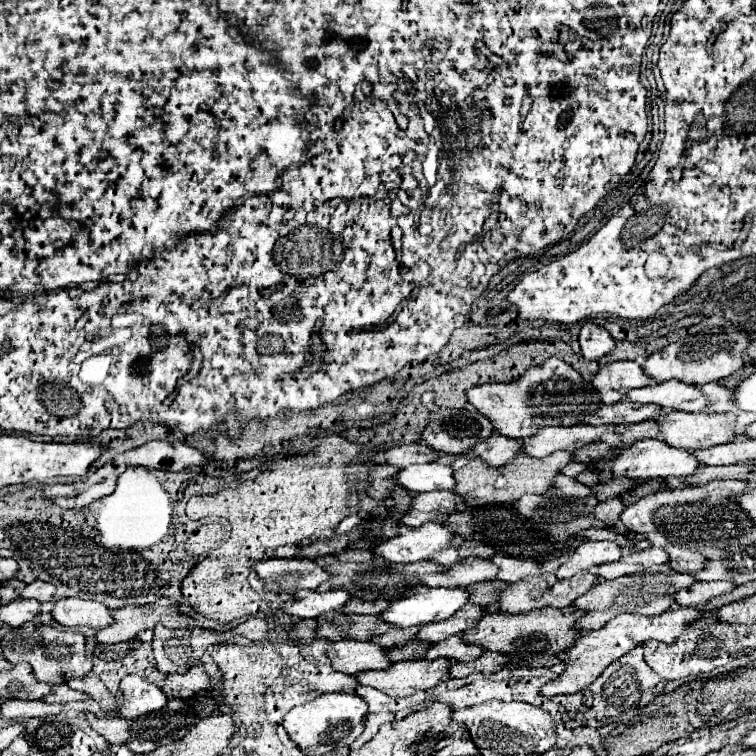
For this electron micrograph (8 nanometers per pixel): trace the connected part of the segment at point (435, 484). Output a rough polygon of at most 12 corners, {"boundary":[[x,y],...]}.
{"boundary":[[408,466],[398,482],[414,494],[456,488],[454,468]]}

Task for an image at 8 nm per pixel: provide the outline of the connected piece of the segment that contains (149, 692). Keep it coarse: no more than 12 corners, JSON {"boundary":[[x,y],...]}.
{"boundary":[[138,674],[120,682],[120,716],[132,720],[168,702],[156,684]]}

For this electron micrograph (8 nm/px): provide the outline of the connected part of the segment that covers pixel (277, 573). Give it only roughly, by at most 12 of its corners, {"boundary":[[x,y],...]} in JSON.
{"boundary":[[310,558],[254,568],[272,592],[314,590],[332,574]]}

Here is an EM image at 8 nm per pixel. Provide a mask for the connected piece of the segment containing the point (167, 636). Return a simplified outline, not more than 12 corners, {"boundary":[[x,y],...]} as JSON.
{"boundary":[[160,624],[152,642],[156,668],[184,674],[208,646],[230,632],[176,630]]}

